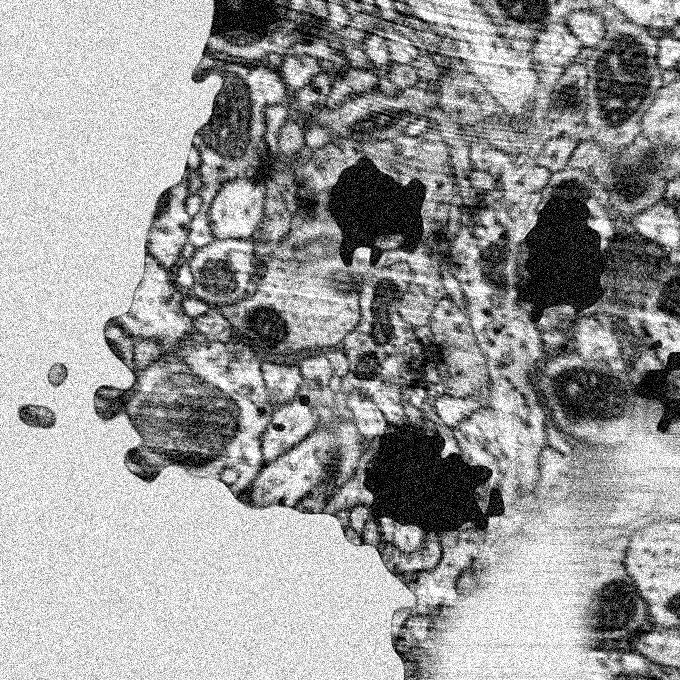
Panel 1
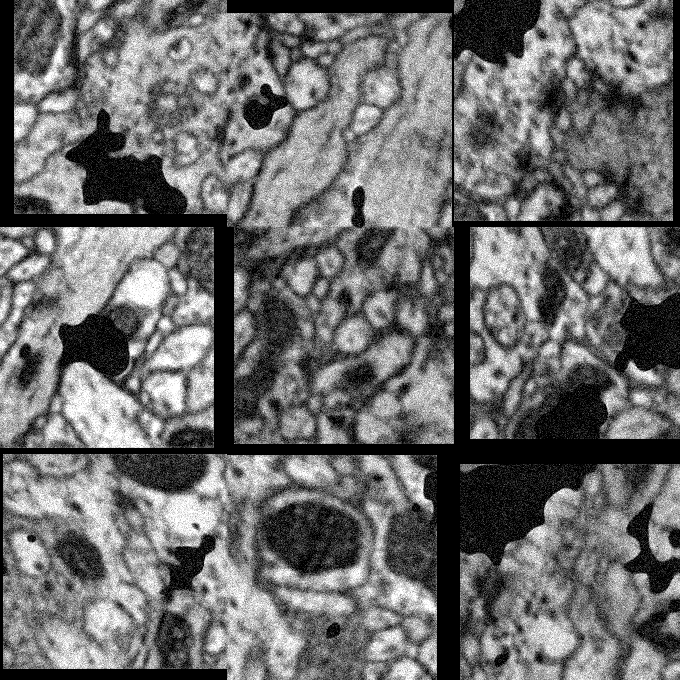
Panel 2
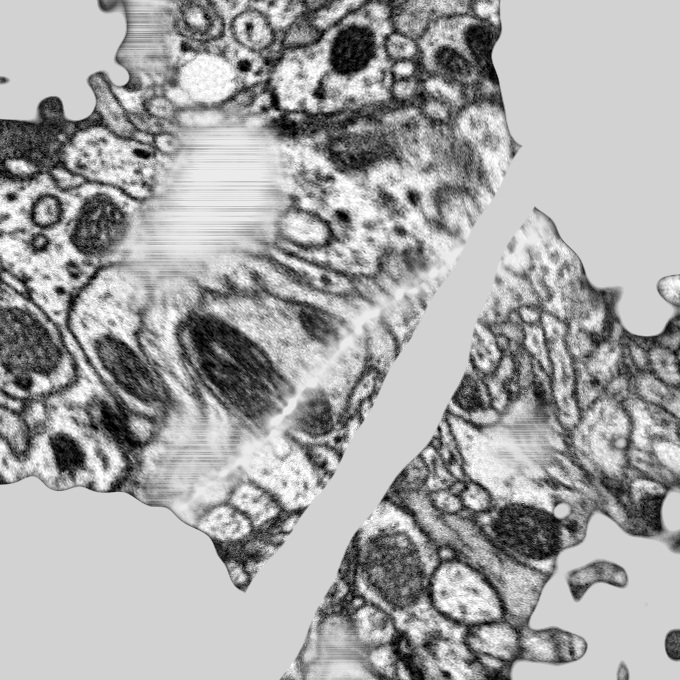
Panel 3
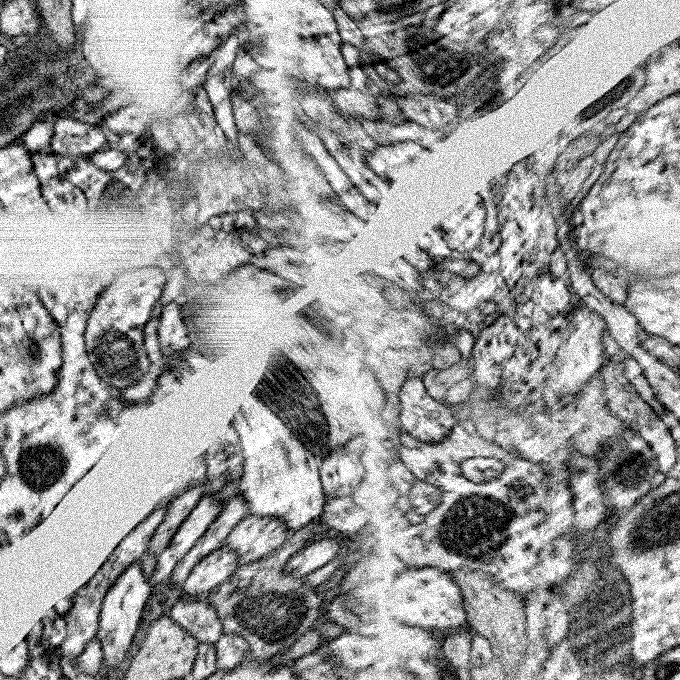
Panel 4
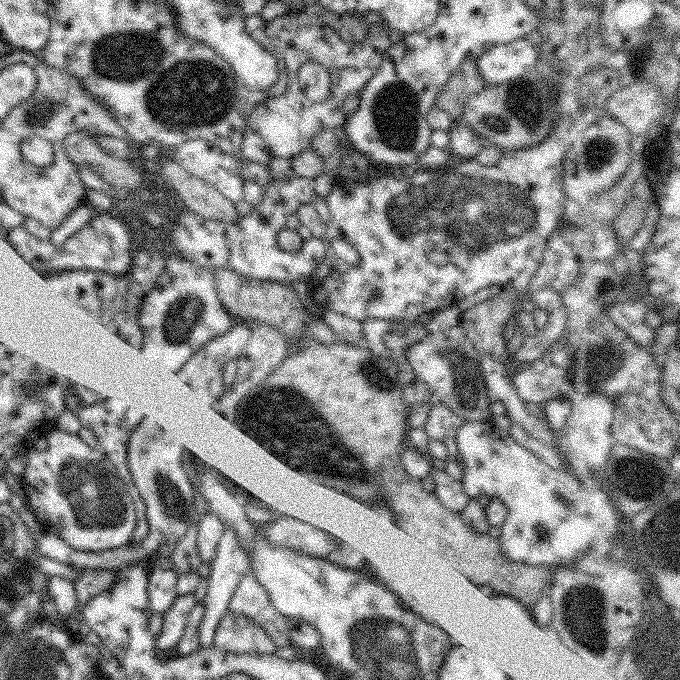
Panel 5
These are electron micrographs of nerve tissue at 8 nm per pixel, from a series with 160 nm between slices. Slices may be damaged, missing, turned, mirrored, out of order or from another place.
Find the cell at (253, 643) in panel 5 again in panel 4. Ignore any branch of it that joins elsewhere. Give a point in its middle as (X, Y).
(212, 570)

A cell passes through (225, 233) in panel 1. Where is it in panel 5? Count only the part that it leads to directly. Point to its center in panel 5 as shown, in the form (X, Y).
(154, 450)

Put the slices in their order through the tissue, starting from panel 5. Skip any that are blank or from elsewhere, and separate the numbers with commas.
5, 3, 4, 2, 1

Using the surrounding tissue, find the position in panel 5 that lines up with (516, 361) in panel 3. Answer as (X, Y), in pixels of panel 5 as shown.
(518, 358)

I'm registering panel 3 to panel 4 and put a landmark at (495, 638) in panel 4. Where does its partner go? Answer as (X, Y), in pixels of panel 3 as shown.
(549, 649)

